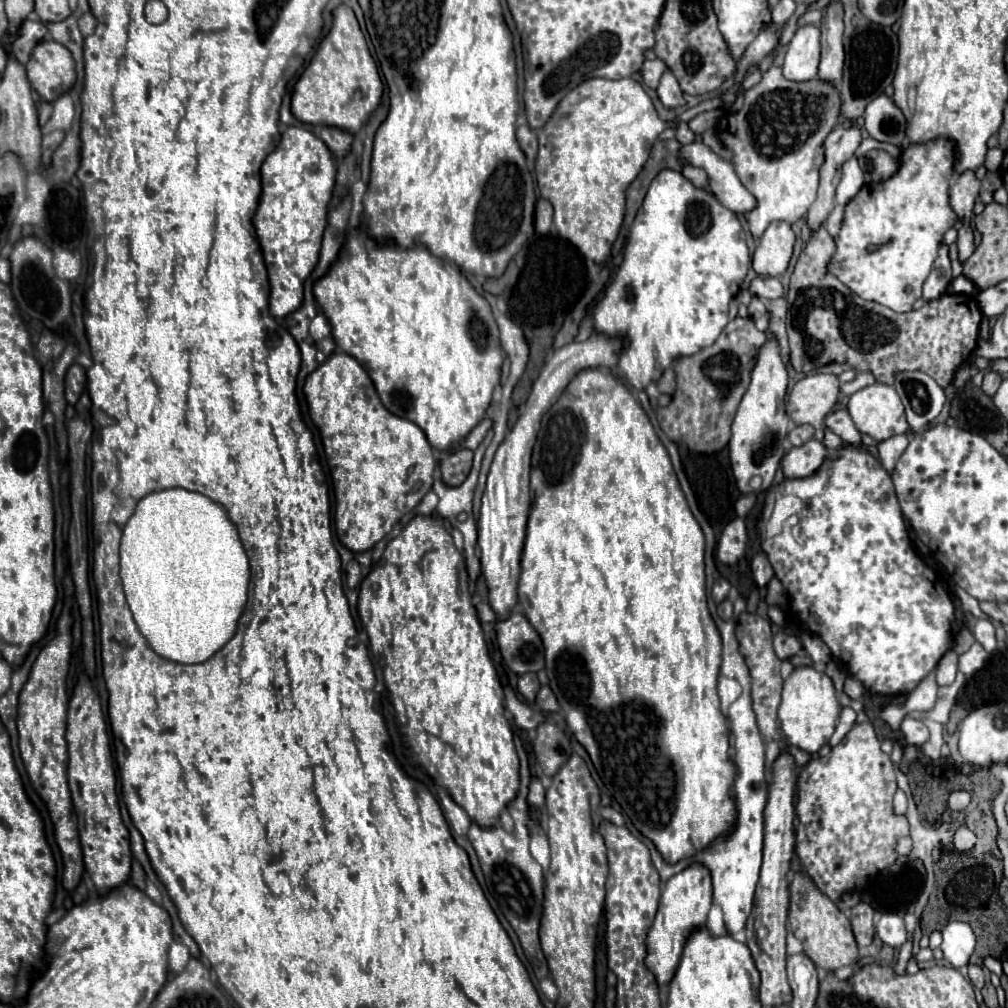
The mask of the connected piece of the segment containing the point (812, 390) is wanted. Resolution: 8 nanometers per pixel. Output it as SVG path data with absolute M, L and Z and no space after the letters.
M807 375L789 391L787 415L795 425L809 423L817 431L822 431L825 417L833 409L837 397L839 381L835 375Z

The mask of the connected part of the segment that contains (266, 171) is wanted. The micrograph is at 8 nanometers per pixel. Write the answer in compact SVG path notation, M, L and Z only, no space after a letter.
M287 127L279 147L261 167L263 193L253 223L269 271L269 309L273 317L285 317L303 303L303 283L319 261L335 175L337 165L327 145L301 127Z

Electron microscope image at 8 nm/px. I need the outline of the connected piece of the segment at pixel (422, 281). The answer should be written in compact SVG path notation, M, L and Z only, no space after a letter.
M363 227L355 229L349 233L349 241L345 245L345 249L341 251L339 259L335 265L331 265L329 273L319 279L313 287L315 291L315 297L317 297L317 303L323 307L323 313L325 317L329 319L331 323L331 331L333 331L333 339L335 343L345 351L349 353L351 357L355 357L359 361L359 365L369 373L383 405L399 415L399 417L405 417L413 423L417 423L423 433L427 435L427 441L431 443L431 447L435 451L441 451L441 453L447 453L451 451L453 445L461 443L467 439L467 435L483 421L485 417L485 411L489 409L489 403L491 403L491 395L493 395L493 389L499 385L501 381L501 365L503 365L503 349L501 349L501 341L499 341L499 331L497 331L497 323L493 319L493 313L491 313L491 307L489 303L479 295L475 293L475 289L469 285L467 289L467 279L459 273L457 267L453 267L451 263L431 255L427 249L421 249L421 247L415 247L415 249L399 249L395 245L377 245L377 241L373 241Z

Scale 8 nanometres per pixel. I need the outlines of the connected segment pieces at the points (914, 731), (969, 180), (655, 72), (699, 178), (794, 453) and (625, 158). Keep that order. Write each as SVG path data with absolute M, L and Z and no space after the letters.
M905 717L905 721L901 723L901 731L905 735L905 741L917 747L921 747L929 739L929 731L923 725L923 721L913 719L913 717Z
M965 171L949 189L949 201L959 219L969 221L973 217L973 205L979 197L981 181L975 177L975 171Z
M653 59L653 61L645 61L641 67L643 73L643 82L649 87L655 87L655 83L659 83L661 75L667 71L667 65L661 59Z
M686 165L682 169L682 174L697 188L704 188L707 184L707 174L701 168Z
M809 439L807 443L803 443L799 447L791 447L783 455L781 467L783 467L783 473L787 479L809 477L821 467L825 457L827 457L825 445L817 439Z
M625 77L617 81L587 79L561 99L553 117L539 131L539 155L535 163L539 193L553 203L559 235L583 251L585 257L601 263L609 255L625 215L625 189L645 165L653 141L665 127L667 123L657 117L645 89L635 79Z

